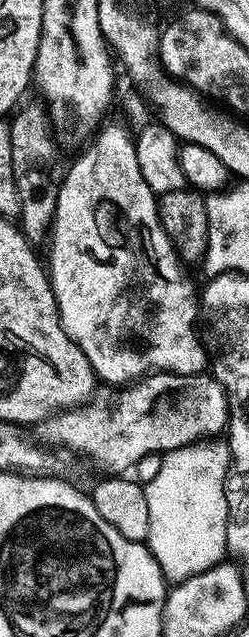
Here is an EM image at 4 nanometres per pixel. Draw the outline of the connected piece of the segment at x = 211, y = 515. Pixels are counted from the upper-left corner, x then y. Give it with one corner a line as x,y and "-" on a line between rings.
228,442
191,443
168,452
161,459
159,473
144,484
151,516
147,546
161,566
161,574
174,584
216,567
226,558
229,510
225,476
229,474
229,461

